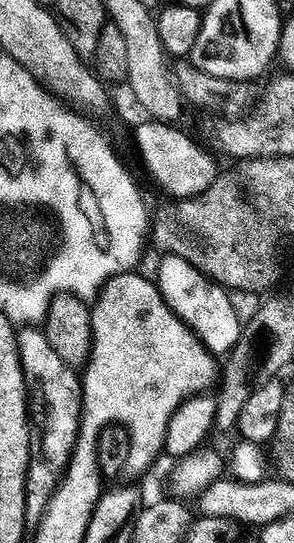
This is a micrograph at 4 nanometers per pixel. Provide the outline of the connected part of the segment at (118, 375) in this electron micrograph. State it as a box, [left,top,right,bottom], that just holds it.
[82,278,220,434]

